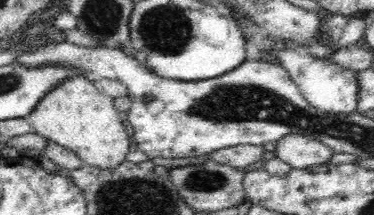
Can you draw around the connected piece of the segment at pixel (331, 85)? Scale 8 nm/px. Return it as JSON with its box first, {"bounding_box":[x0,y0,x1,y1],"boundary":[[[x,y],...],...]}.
{"bounding_box":[270,47,358,114],"boundary":[[[270,47],[272,58],[278,58],[280,65],[298,85],[306,102],[326,114],[349,114],[356,112],[358,105],[358,72],[346,66],[340,66],[332,60],[320,59],[305,53],[299,48],[284,48],[278,52]]]}

